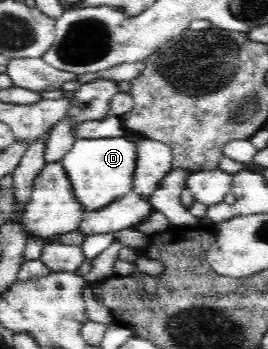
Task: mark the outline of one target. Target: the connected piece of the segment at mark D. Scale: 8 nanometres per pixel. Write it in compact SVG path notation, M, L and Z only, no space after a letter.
M122 137L80 139L74 141L70 151L62 157L68 181L72 184L72 195L84 213L98 211L111 201L133 191L133 173L136 169L136 142Z

